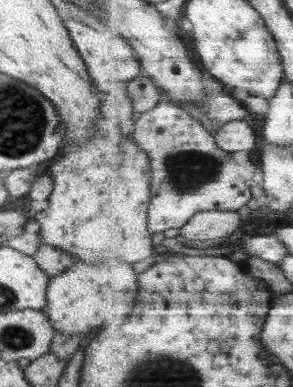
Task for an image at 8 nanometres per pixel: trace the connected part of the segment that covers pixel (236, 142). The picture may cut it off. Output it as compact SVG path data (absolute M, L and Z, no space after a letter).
M250 119L227 123L217 133L217 143L227 151L255 150L259 138L255 129L251 127Z

